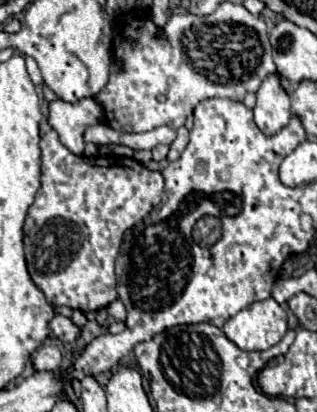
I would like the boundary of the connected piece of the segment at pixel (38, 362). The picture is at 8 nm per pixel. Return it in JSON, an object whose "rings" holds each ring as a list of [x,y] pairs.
{"rings":[[[50,344],[50,346],[42,346],[34,354],[32,368],[34,368],[34,372],[40,372],[40,370],[58,370],[60,368],[60,362],[62,362],[60,350],[54,344]]]}

